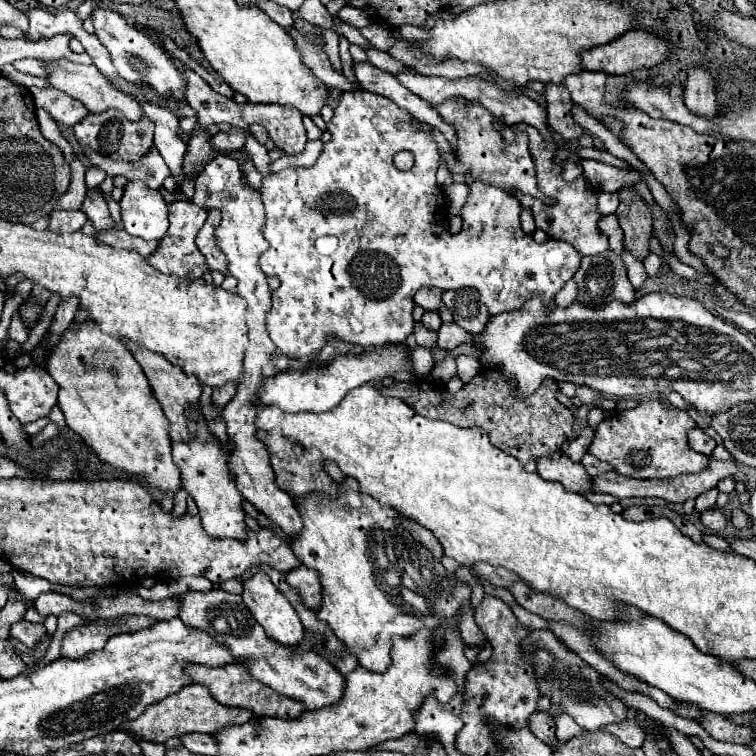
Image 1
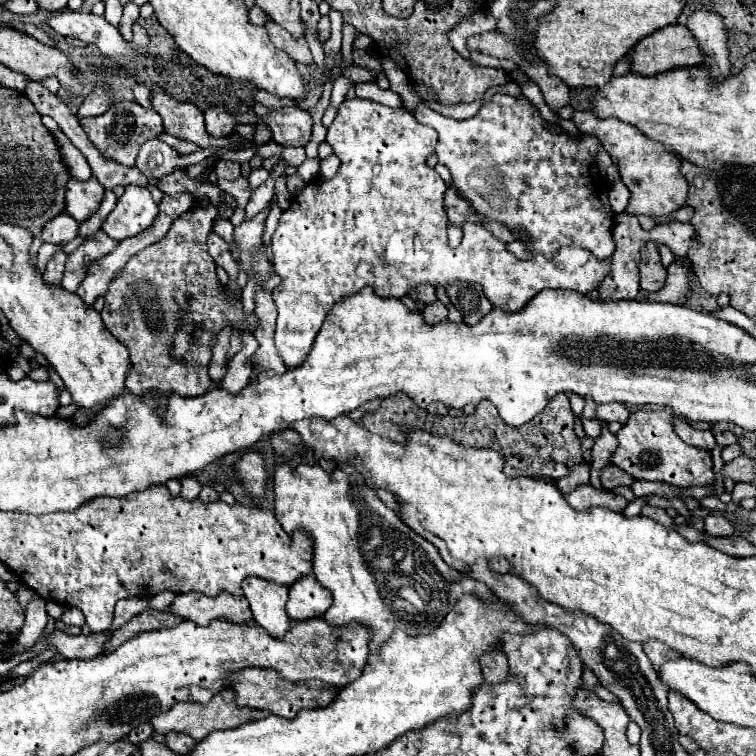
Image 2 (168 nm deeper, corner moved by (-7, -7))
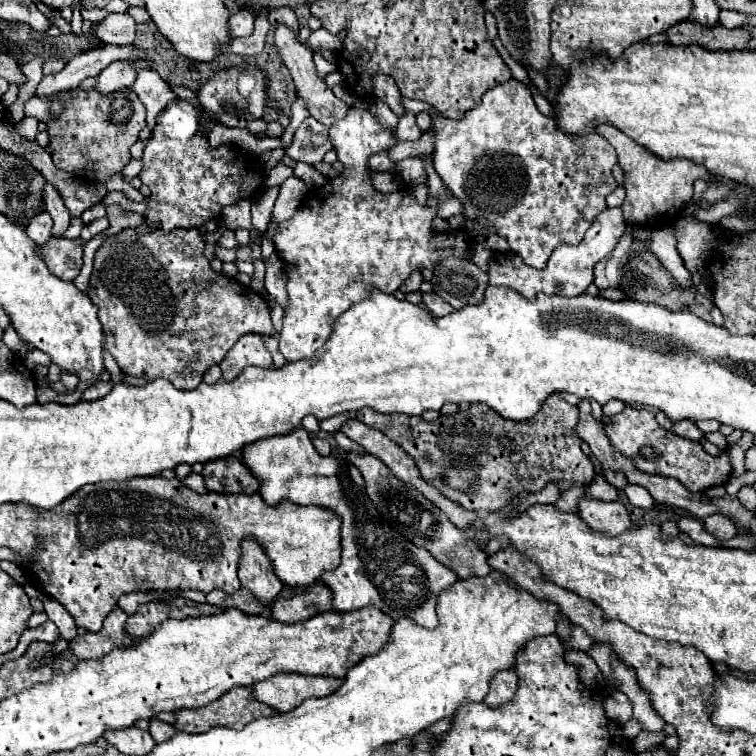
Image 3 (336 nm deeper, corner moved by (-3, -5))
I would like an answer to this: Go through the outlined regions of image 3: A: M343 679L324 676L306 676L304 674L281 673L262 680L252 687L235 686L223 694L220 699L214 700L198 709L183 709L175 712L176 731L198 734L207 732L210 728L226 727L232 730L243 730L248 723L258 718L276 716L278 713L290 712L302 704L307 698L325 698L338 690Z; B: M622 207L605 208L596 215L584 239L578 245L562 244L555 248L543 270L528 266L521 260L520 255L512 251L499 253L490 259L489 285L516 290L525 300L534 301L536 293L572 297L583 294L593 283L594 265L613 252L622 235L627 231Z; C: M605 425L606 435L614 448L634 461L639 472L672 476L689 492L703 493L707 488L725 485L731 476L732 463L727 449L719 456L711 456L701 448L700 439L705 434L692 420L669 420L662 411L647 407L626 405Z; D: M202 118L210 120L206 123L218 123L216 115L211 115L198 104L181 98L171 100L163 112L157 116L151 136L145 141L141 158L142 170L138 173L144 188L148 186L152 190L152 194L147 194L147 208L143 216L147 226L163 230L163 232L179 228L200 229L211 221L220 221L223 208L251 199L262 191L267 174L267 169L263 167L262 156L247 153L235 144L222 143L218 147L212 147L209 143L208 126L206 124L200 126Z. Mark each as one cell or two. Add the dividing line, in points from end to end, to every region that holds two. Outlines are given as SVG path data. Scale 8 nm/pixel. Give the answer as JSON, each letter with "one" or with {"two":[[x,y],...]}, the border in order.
{"A":{"two":[[251,687],[252,694],[258,700],[279,712]]},"B":"one","C":{"two":[[655,411],[655,420],[662,427],[698,441]]},"D":"one"}

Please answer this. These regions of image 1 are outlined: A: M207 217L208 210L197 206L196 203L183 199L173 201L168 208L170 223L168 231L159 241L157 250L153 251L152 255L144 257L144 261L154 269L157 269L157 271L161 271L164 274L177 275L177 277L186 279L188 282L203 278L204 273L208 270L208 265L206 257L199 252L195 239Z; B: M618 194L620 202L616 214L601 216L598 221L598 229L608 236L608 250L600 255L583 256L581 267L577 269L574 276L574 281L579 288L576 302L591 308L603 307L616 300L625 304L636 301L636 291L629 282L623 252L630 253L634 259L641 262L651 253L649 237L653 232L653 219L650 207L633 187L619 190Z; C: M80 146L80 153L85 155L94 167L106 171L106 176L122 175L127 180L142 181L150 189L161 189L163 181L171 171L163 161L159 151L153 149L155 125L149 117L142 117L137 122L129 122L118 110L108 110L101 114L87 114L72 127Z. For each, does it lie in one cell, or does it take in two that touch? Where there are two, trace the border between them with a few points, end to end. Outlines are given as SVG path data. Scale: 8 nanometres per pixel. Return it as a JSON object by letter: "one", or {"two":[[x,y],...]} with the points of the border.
{"A":"one","B":{"two":[[616,214],[616,219],[623,233],[624,251]]},"C":{"two":[[81,145],[90,146],[94,150],[115,160],[126,161],[137,160],[149,151]]}}

